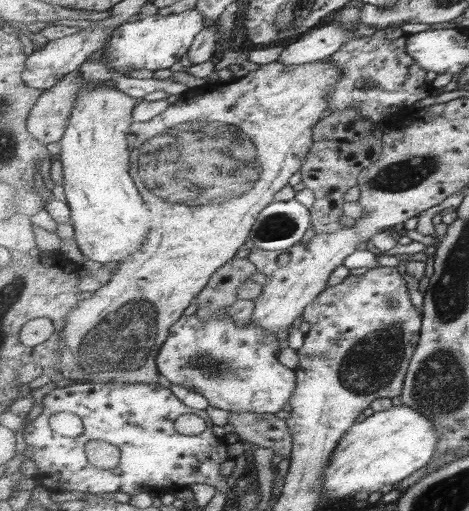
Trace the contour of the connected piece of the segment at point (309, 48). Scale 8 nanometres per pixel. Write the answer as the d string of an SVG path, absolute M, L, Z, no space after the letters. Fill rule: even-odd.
M327 21L320 27L313 28L305 36L286 46L281 52L278 62L285 65L305 65L324 61L338 52L344 43L351 38L373 35L376 27L365 23L358 23L353 27L344 27L337 22Z

